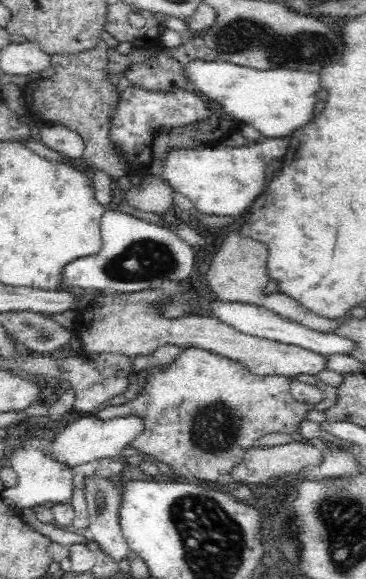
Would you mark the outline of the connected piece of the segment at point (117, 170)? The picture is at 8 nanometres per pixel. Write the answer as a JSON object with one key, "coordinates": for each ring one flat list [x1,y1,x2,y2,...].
{"coordinates":[[101,40,89,51,82,51,72,55,50,54,50,66,52,66,54,70,53,75,51,75,49,79,38,78,38,81,36,81,36,85,38,85,36,96,34,96,34,89,30,89,30,91,28,91,28,97,24,97,24,99,26,99,26,105,28,105,27,109,31,111,40,122,60,125,78,133,84,142,84,151,80,158,80,163,85,168,90,172,96,170,104,171,104,173,108,173,109,176,118,180,120,177,127,175,130,167,127,159,123,159,123,157,119,155,119,151,117,151,109,141,110,115,114,113,114,107,117,106,118,97,116,96,115,87,108,82,106,72,104,72,106,64,108,63,108,49,107,44]]}

